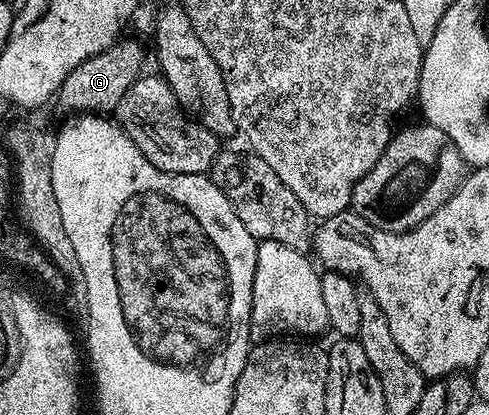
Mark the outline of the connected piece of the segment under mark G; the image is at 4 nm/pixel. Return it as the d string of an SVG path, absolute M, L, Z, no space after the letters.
M117 40L110 48L98 52L98 56L90 56L90 60L84 60L78 68L74 68L74 72L70 72L70 76L66 76L58 95L58 103L65 110L65 115L87 112L104 116L115 111L118 100L126 96L130 84L141 77L140 65L144 62L143 48L136 42L124 41Z

